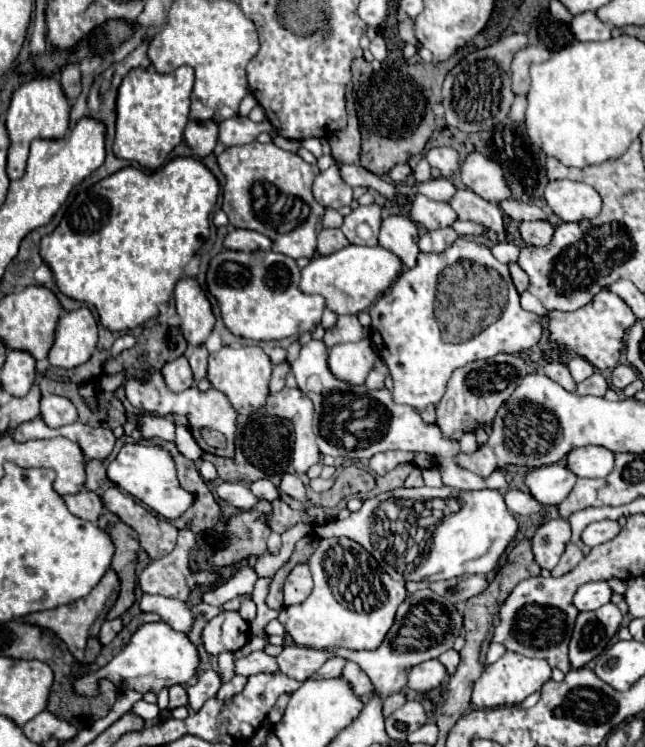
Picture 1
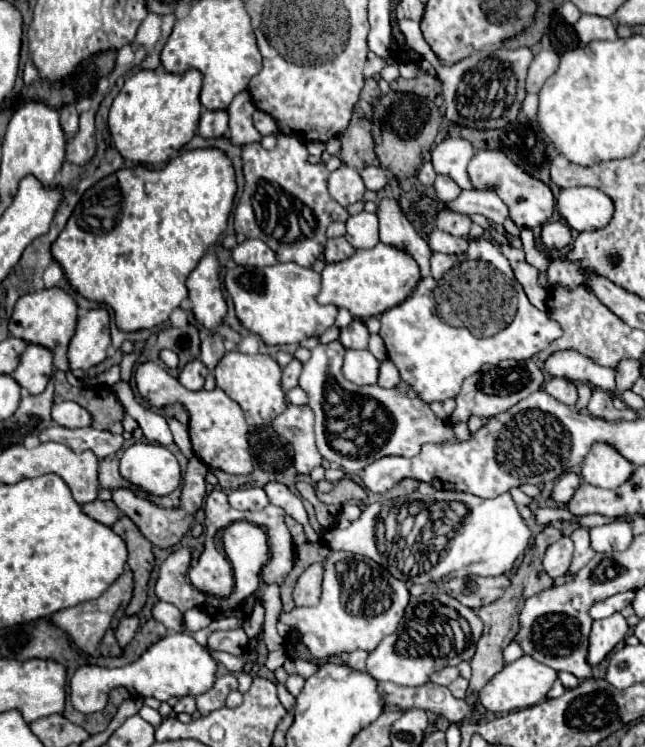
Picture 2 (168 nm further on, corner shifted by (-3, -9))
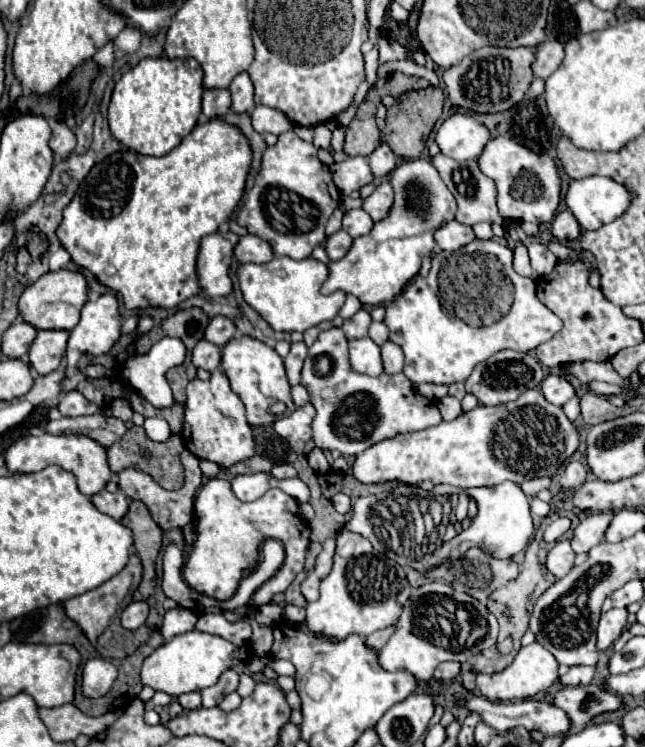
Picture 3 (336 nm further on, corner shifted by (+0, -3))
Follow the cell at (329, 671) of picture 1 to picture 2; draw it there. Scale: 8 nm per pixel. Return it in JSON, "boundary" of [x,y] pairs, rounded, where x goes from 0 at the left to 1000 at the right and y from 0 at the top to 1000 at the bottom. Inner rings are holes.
{"boundary":[[[550,870],[550,873],[538,876],[538,878],[532,878],[535,889],[538,889],[544,897],[557,897],[557,900],[566,897],[566,881],[569,881],[569,873],[566,873],[566,870]]]}

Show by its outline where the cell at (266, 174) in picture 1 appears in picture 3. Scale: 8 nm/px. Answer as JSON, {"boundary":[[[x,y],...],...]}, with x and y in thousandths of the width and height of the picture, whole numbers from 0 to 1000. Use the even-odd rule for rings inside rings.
{"boundary":[[[440,177],[431,182],[428,195],[412,198],[397,244],[381,257],[369,284],[369,300],[388,313],[412,321],[425,343],[468,348],[505,321],[502,305],[524,273],[527,254],[515,244],[512,225],[493,214],[487,193],[462,185],[459,177]]]}

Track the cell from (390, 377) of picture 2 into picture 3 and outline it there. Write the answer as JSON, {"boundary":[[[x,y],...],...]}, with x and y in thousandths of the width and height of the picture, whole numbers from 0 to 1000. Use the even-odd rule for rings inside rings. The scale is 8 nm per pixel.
{"boundary":[[[602,455],[592,461],[592,482],[595,482],[598,501],[617,501],[623,498],[623,490],[626,490],[626,471],[617,461]]]}

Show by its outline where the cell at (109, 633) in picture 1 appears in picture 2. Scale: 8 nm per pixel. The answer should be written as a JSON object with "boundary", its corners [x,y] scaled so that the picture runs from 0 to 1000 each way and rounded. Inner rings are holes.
{"boundary":[[[194,825],[194,827],[188,827],[188,833],[184,833],[181,843],[178,843],[178,854],[181,854],[181,862],[188,867],[197,865],[206,857],[212,838],[216,838],[216,827],[212,825],[200,825],[200,827]]]}

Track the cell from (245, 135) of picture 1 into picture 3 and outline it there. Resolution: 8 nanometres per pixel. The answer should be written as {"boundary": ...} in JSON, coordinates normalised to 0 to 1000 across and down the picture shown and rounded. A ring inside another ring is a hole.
{"boundary":[[[372,96],[360,107],[357,123],[360,123],[360,147],[363,150],[384,150],[388,145],[394,145],[394,115],[391,115],[384,96]]]}

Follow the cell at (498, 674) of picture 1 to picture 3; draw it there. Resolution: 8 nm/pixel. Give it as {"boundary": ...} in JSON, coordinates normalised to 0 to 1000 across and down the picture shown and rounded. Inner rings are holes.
{"boundary":[[[828,859],[822,865],[806,867],[806,873],[800,876],[797,886],[769,902],[738,902],[738,918],[741,924],[763,940],[775,940],[775,937],[812,937],[822,932],[831,932],[834,926],[850,924],[859,913],[865,910],[865,886],[856,878],[856,873],[850,873],[840,862]]]}

